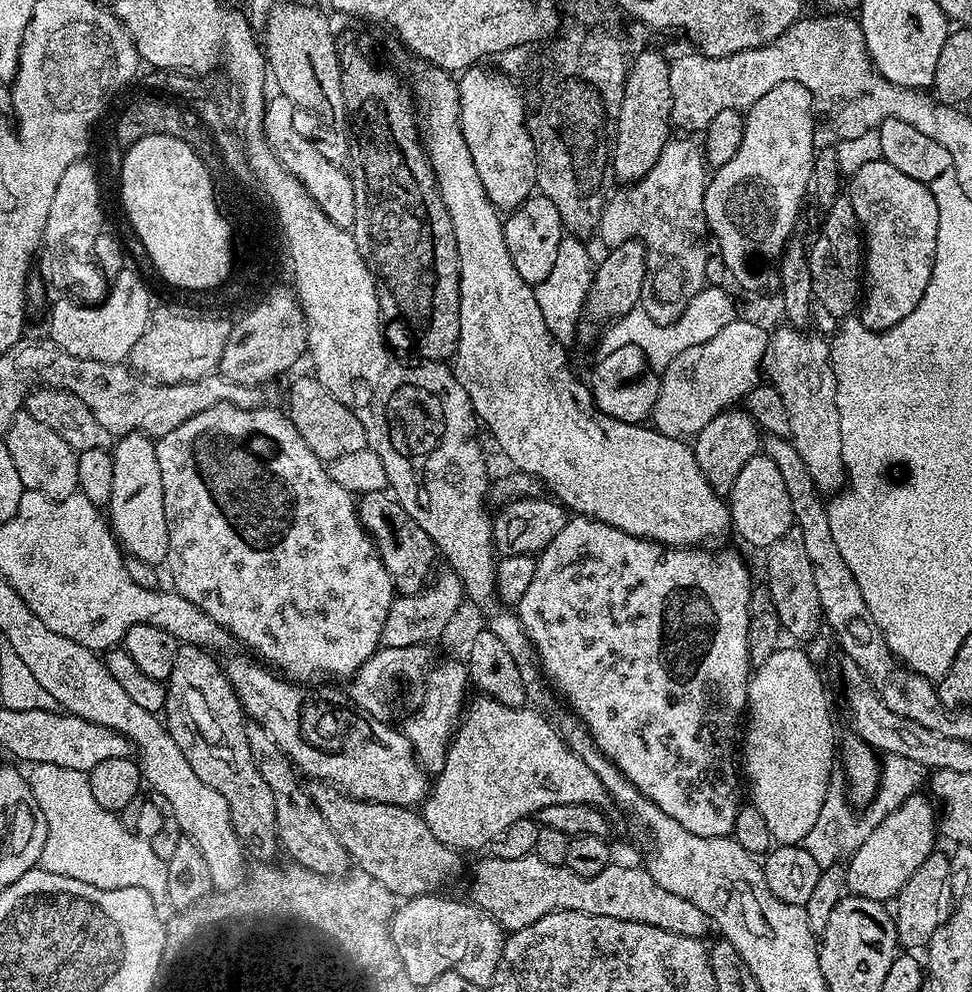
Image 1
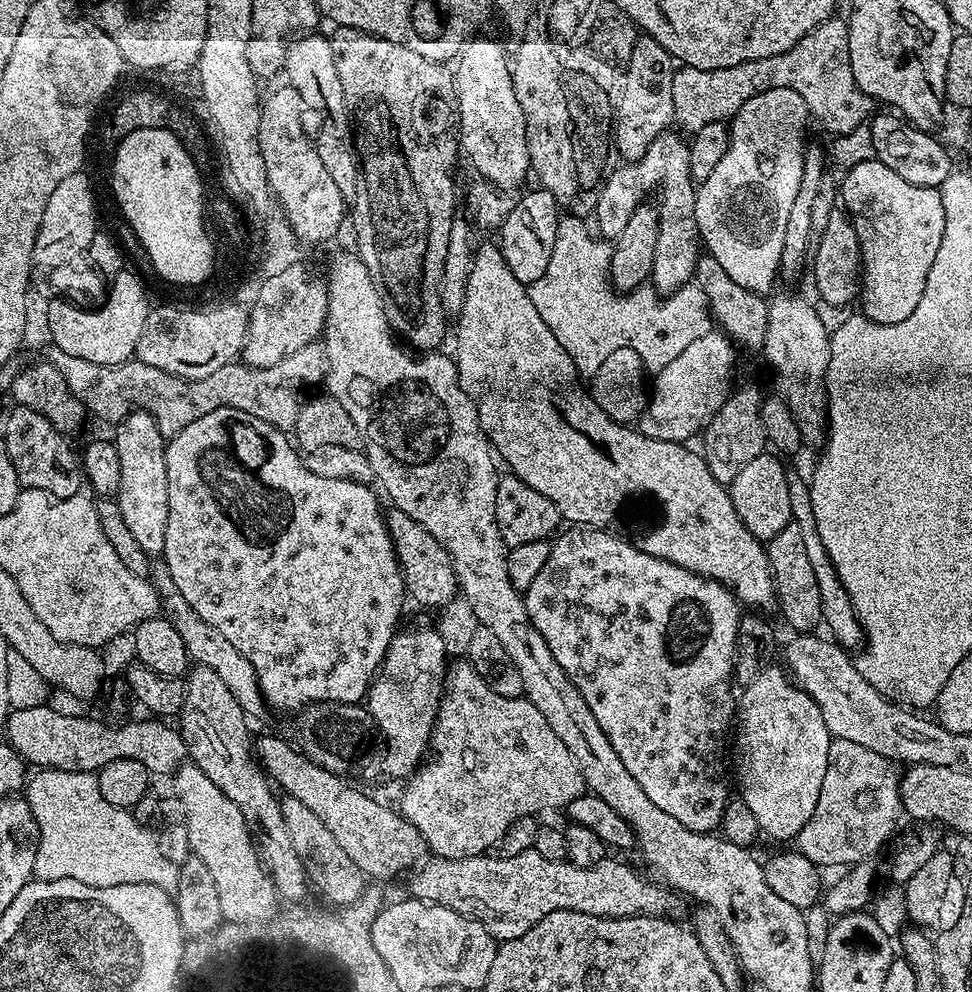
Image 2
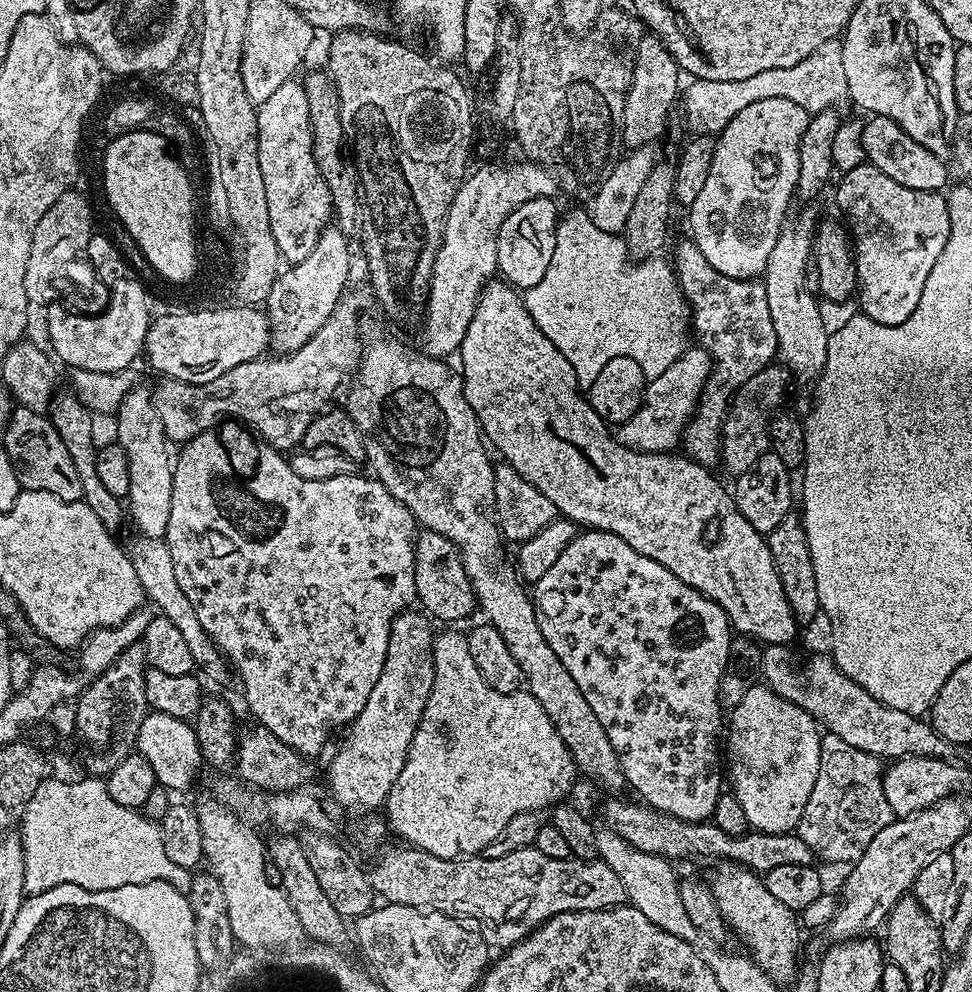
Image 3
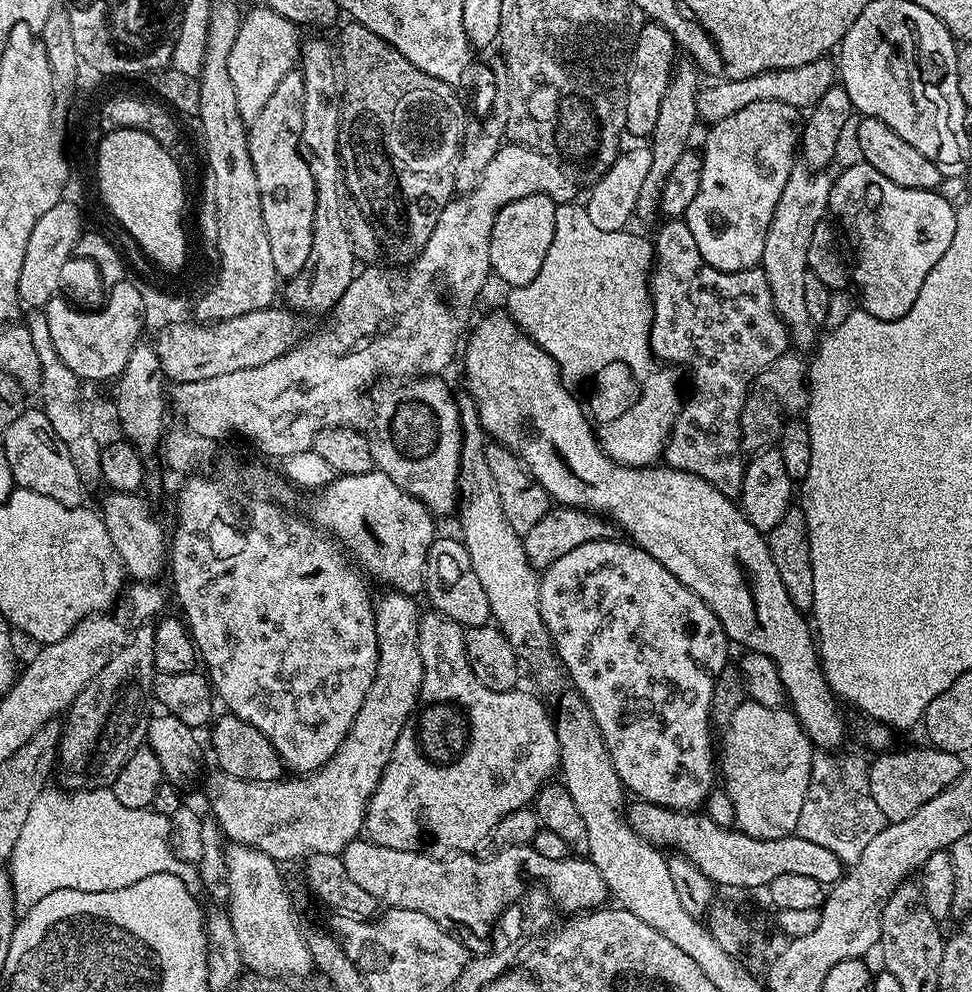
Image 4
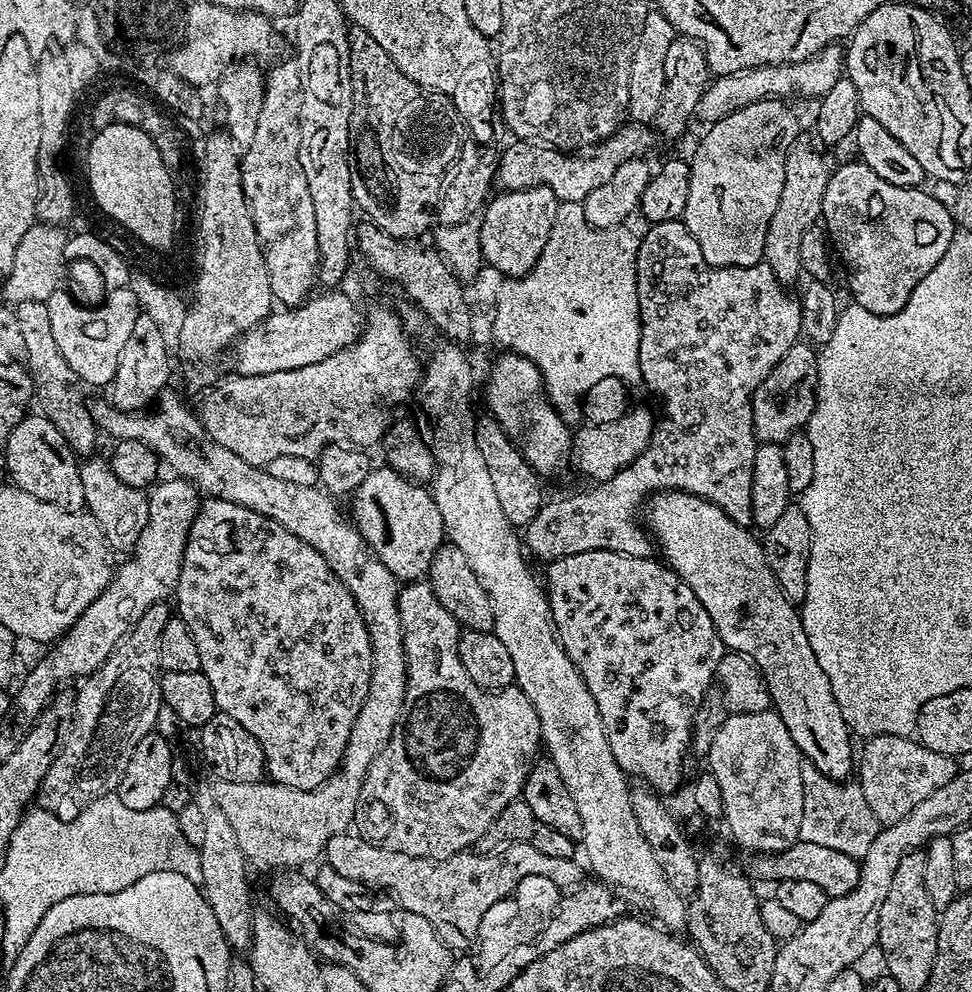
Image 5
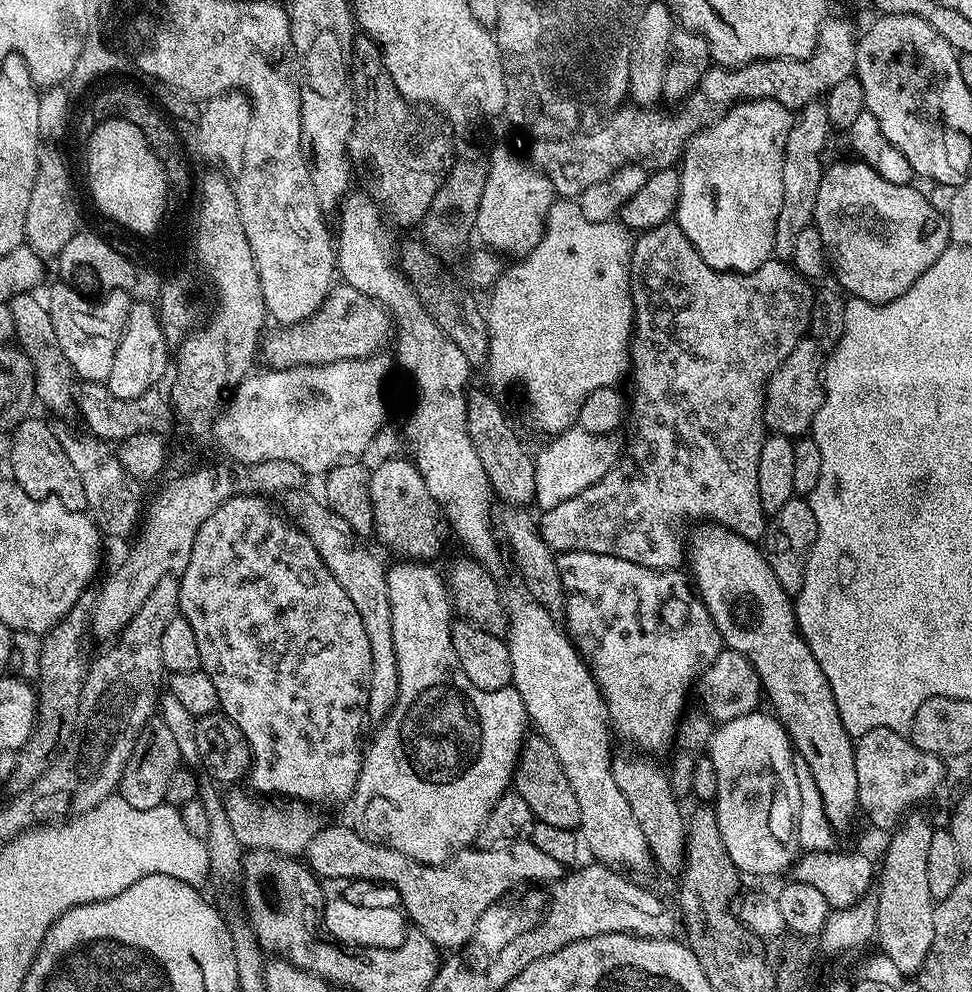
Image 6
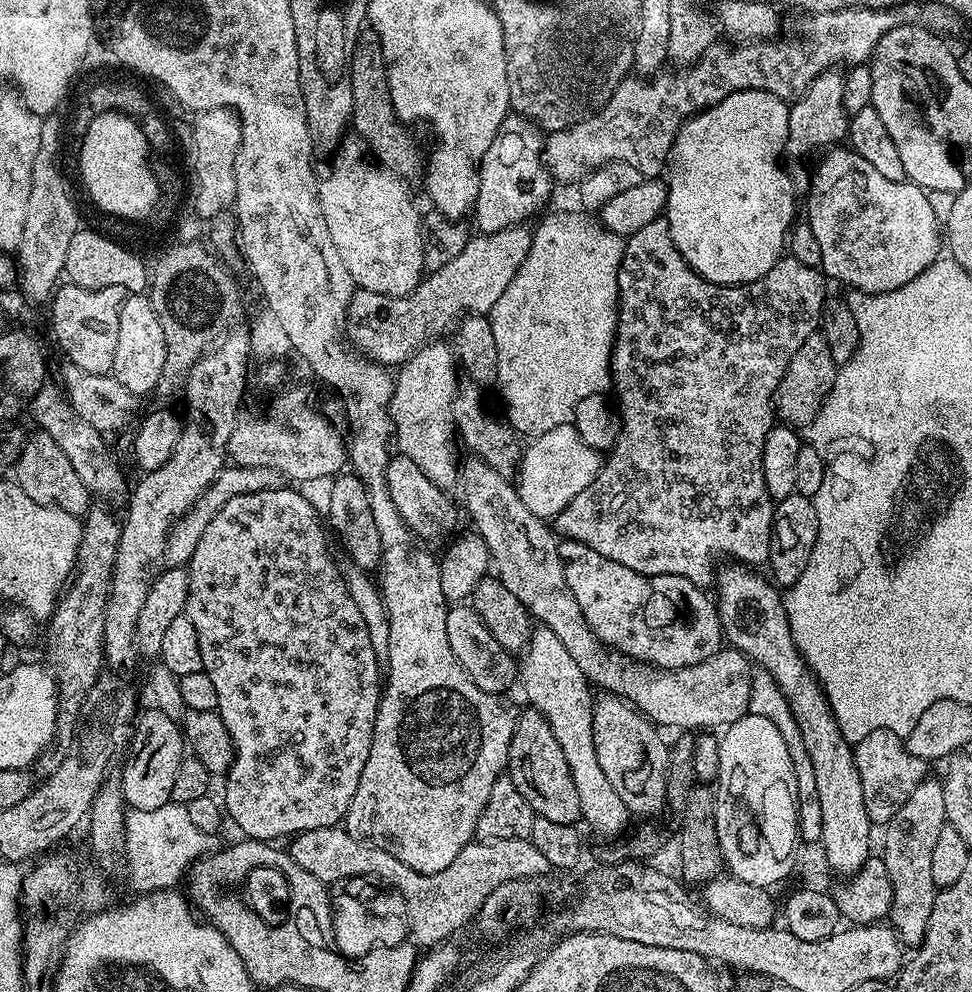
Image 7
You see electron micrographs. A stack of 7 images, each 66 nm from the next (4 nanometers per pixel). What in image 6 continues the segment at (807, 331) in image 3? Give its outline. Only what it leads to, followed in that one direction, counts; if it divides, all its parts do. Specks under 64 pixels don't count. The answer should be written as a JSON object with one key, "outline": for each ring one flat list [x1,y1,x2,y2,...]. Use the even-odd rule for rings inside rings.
{"outline":[[813,102,799,109,798,115,792,121,792,129,786,138,786,150,784,151,784,165,782,166,782,210,778,212,778,222,774,232,775,255,784,262,791,261,794,254,794,238,798,238,801,230,806,230,813,223,814,202,818,202,818,186,822,186,824,177,825,161,820,161,820,155,828,144,828,135,833,134,834,127,828,120,825,105]]}

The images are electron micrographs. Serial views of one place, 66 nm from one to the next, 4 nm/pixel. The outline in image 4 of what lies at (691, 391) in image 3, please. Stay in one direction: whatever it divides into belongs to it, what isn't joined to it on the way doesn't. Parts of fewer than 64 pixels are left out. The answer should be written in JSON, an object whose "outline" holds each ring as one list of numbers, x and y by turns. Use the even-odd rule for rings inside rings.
{"outline":[[672,366,657,367,649,376,643,377,640,393,636,396,634,406,630,406,630,410,623,412,619,418,613,418,611,422,599,425,598,443,600,448,615,464,625,464,628,468,647,468,655,465,661,459,682,403,680,376,676,372,679,371]]}

